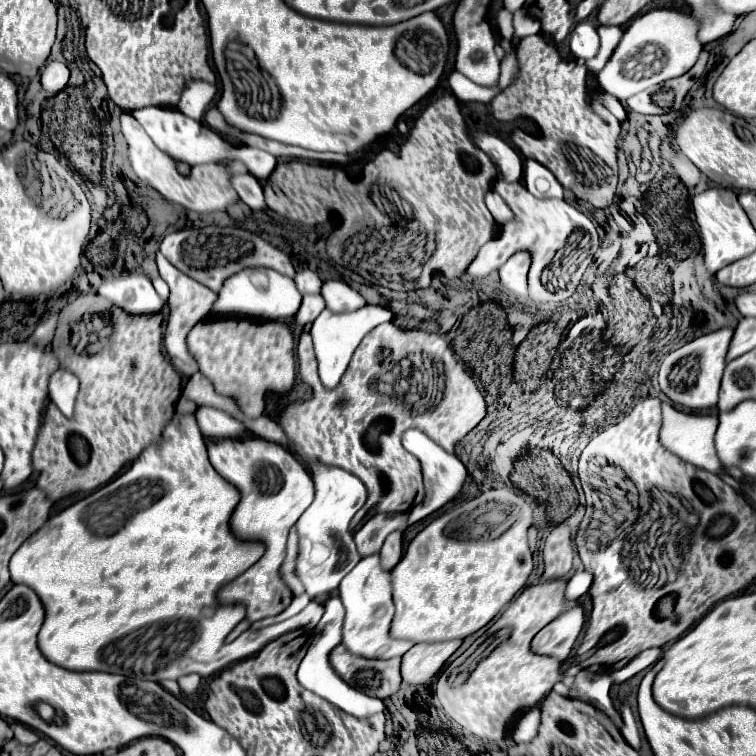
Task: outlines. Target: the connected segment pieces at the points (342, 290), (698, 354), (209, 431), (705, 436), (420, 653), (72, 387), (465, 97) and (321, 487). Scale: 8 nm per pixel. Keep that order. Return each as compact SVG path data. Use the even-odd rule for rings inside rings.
M326 281L320 289L320 295L326 301L326 307L332 313L342 313L342 311L356 311L366 305L360 293L356 293L350 285L342 281Z
M720 329L708 335L702 335L684 347L668 353L662 361L658 381L662 393L676 405L686 407L690 411L706 411L718 405L718 391L720 391L720 381L724 375L726 367L726 351L732 339L732 329Z
M200 407L198 409L198 421L204 437L218 437L218 439L242 439L248 437L248 427L238 421L234 415L228 415L222 409L212 409L212 407Z
M662 403L662 415L664 415L664 421L662 421L660 441L662 441L662 445L668 451L676 453L684 461L688 461L688 463L692 463L696 467L702 467L702 469L706 469L710 473L716 473L716 475L726 473L726 475L730 475L734 479L742 479L740 469L732 469L732 467L720 465L720 459L718 459L714 444L718 417L714 417L714 415L690 415L690 413L682 413L682 411L676 411L668 403Z
M460 639L414 645L402 657L402 681L408 685L430 685L460 645Z
M56 369L48 379L48 391L50 399L58 405L58 409L66 415L74 415L74 399L78 395L78 379L66 371L66 369ZM52 379L52 383L50 383Z
M452 71L449 76L449 88L454 97L462 103L468 103L468 101L490 103L494 99L494 87L484 87L484 85L472 83L470 79L456 71Z
M306 463L306 465L316 487L316 497L296 523L298 535L300 535L300 541L298 541L300 555L296 561L296 573L300 575L300 581L304 583L306 593L310 597L316 597L322 593L336 591L340 581L360 561L360 555L356 551L348 525L352 521L352 515L366 501L366 487L358 477L354 477L352 473L344 469L328 467L322 463Z

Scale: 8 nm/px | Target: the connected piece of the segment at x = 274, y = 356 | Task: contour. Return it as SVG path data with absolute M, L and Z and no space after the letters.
M233 317L202 320L187 336L189 353L198 363L216 393L240 399L246 419L256 419L266 409L266 393L274 393L276 401L294 385L294 337L284 321L258 321Z

